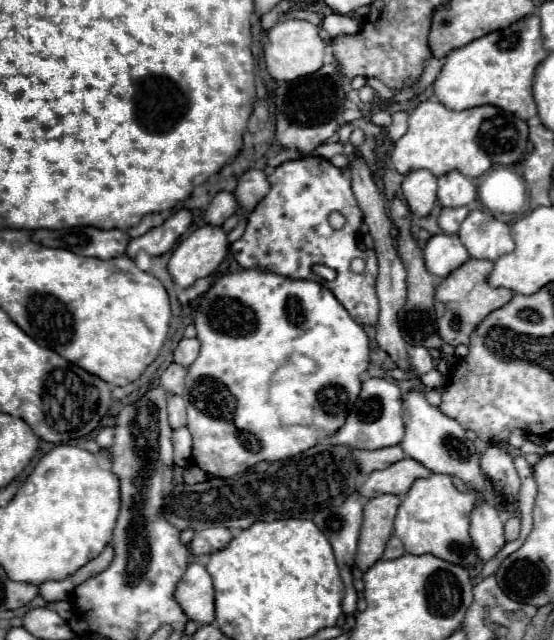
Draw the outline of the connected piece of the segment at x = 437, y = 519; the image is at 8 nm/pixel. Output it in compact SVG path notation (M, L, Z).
M432 473L428 479L416 479L414 485L410 487L410 491L404 495L404 501L398 507L398 513L394 519L394 535L402 539L406 551L412 555L430 553L430 555L440 557L448 563L470 567L480 561L480 557L472 549L472 541L470 541L470 533L468 533L470 531L470 509L474 509L474 497L476 497L474 493L460 493L452 485L450 475Z

